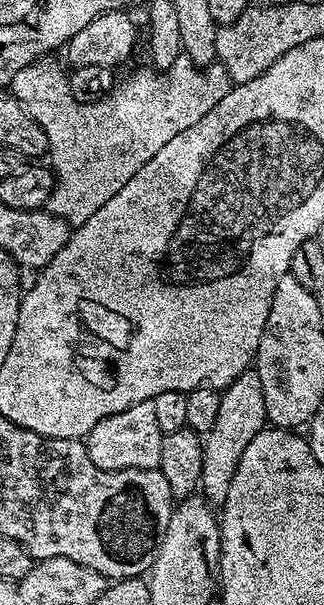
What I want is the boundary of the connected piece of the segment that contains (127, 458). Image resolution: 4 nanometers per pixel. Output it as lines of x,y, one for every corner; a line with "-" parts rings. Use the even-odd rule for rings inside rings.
150,405
123,410
99,423
91,431
85,445
89,456
102,470
157,470
162,467
165,451
165,434
159,427
159,418

